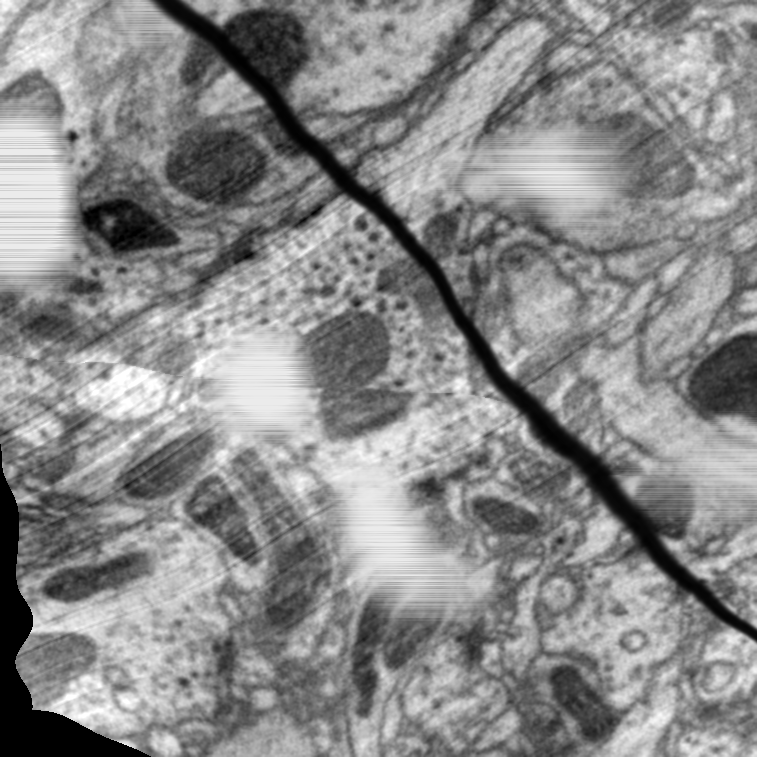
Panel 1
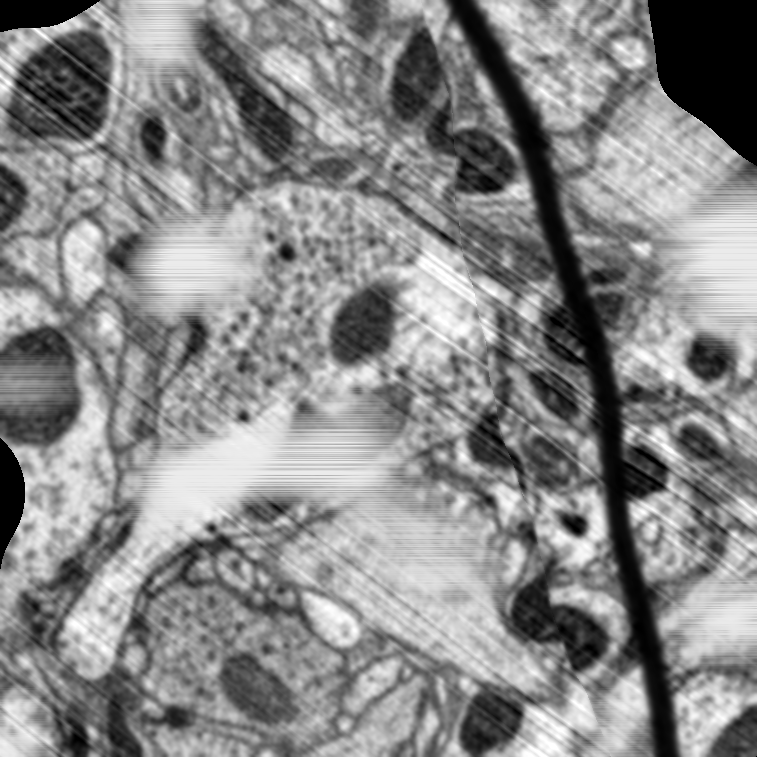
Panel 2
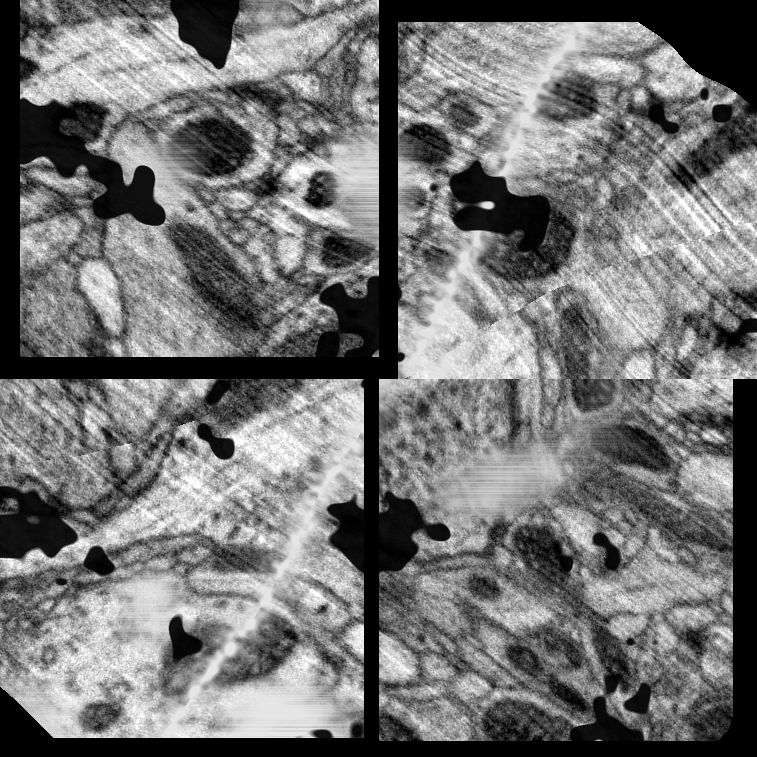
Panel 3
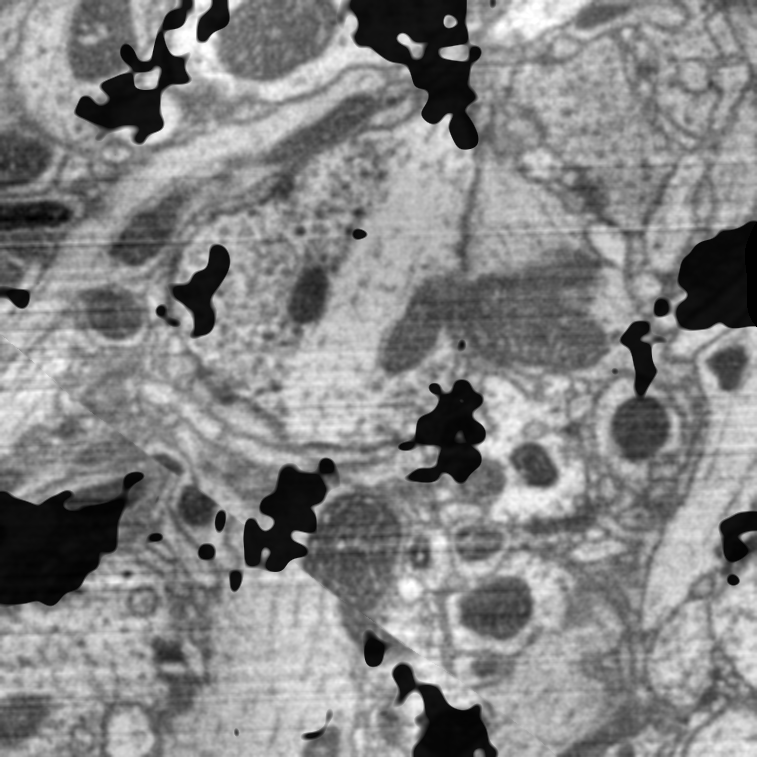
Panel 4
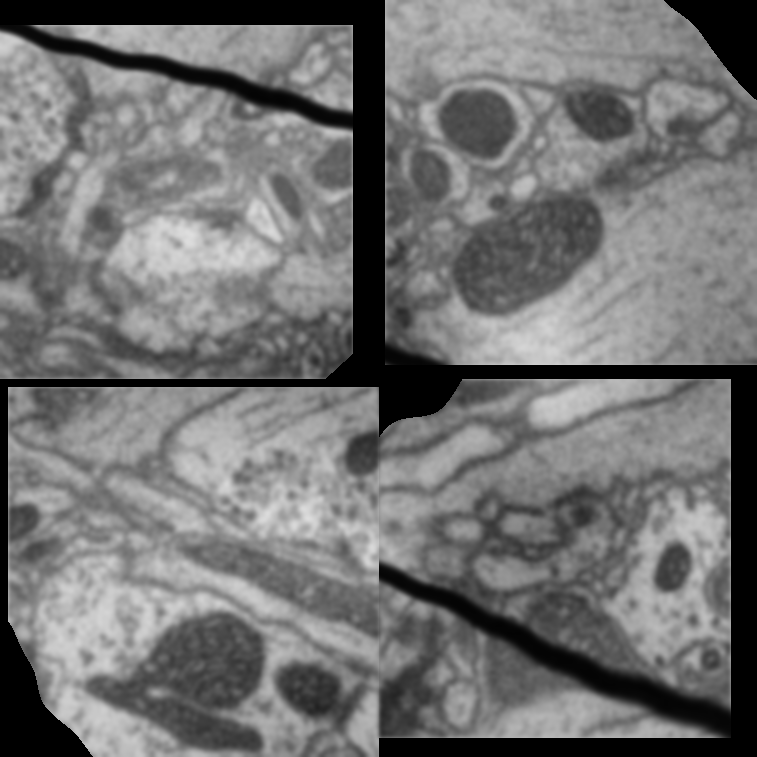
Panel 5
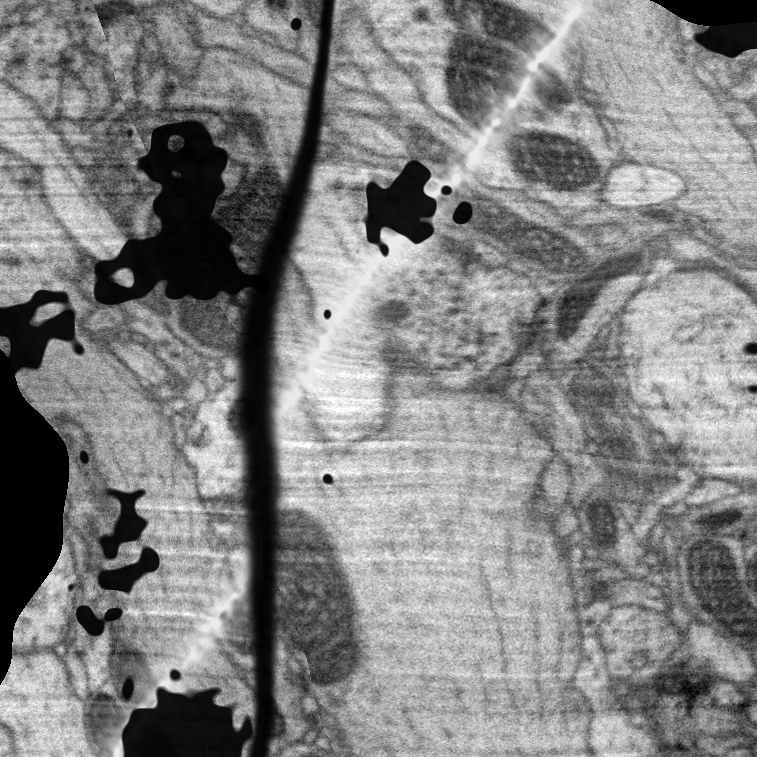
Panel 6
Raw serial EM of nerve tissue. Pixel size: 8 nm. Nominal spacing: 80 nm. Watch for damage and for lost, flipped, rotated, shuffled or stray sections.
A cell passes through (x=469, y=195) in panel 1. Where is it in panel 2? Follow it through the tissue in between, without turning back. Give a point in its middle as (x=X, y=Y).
(x=235, y=573)

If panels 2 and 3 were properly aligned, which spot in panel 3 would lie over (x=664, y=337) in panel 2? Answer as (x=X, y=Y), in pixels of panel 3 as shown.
(x=566, y=138)

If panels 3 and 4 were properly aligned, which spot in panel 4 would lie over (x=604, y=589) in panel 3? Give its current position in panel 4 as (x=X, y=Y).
(x=33, y=329)

